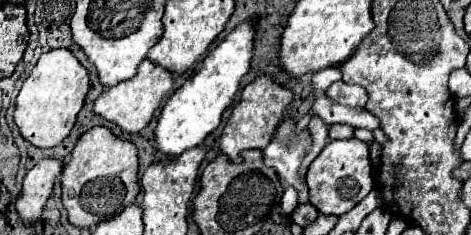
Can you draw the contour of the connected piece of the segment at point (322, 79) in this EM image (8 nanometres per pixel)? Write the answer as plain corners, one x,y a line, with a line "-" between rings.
325,68
317,74
313,74
313,90
315,90
315,96
321,96
325,94
325,90
333,84
341,80
341,68

